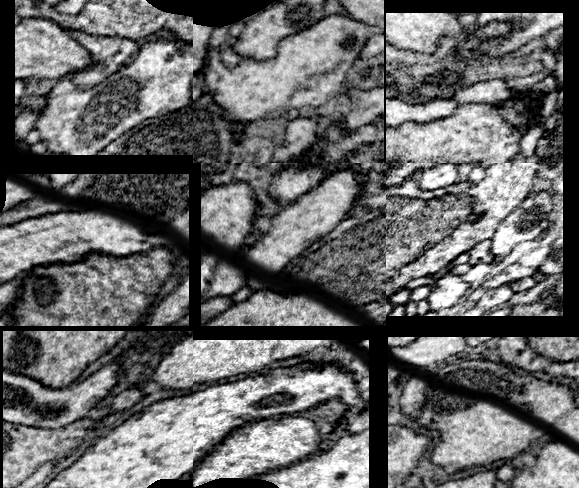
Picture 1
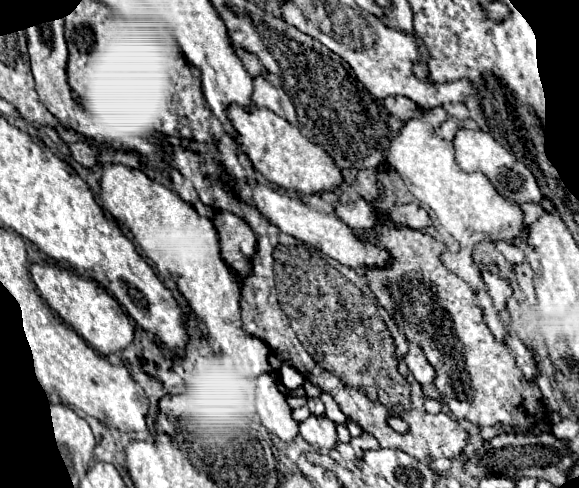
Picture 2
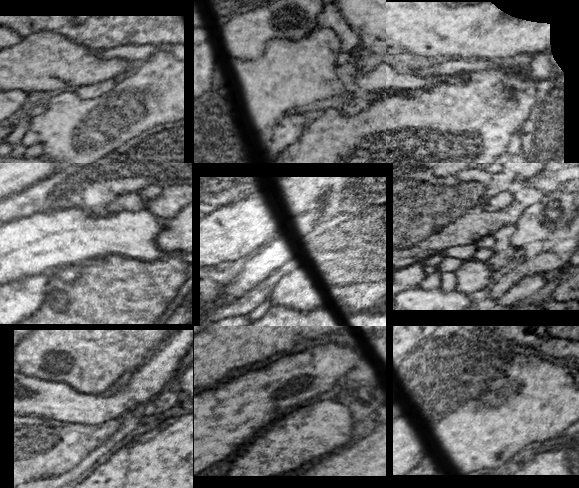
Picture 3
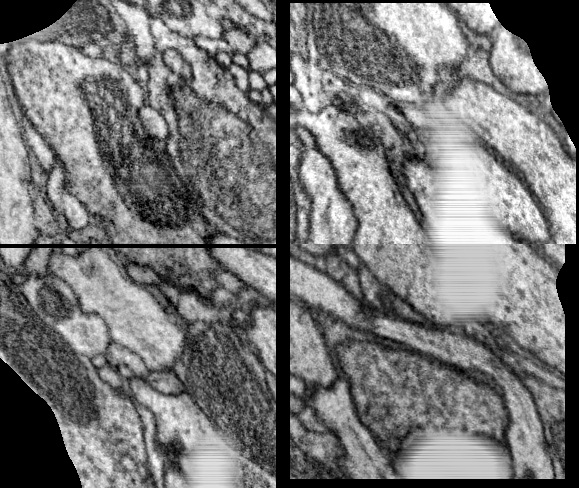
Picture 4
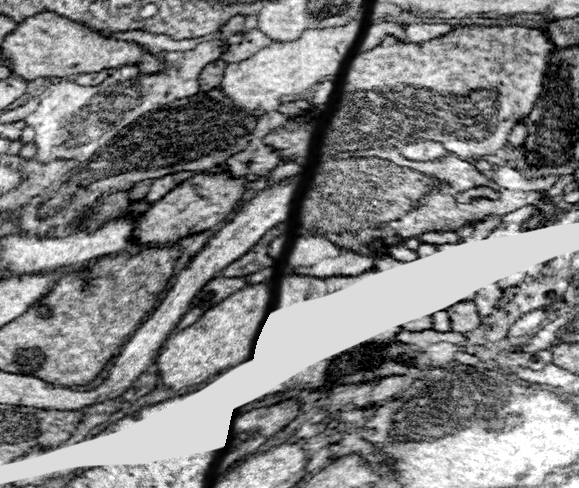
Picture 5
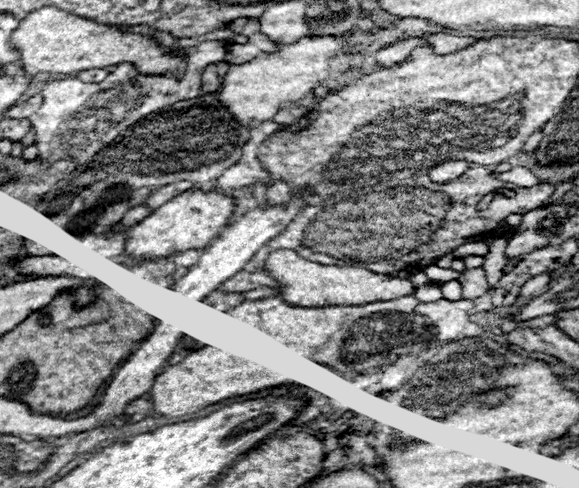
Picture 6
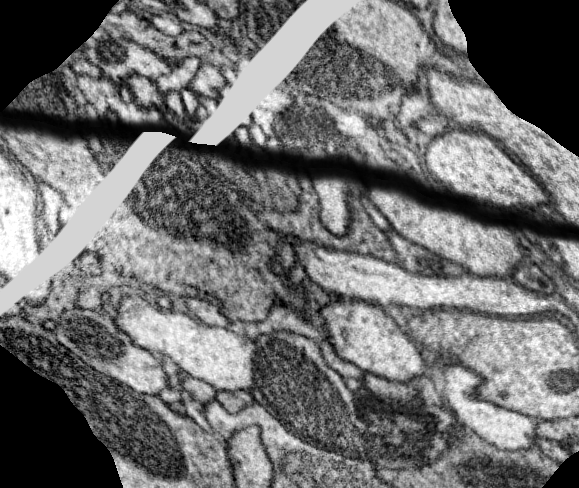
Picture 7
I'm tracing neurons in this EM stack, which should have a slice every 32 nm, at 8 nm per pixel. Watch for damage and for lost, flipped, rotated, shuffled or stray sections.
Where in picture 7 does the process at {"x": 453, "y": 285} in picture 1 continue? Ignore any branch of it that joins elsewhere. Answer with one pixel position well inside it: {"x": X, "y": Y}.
{"x": 209, "y": 80}

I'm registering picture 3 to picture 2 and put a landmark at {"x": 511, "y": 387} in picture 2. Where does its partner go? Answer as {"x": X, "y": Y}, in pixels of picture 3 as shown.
{"x": 479, "y": 100}

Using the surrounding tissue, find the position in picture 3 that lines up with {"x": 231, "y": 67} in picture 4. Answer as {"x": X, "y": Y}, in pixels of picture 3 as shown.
{"x": 475, "y": 245}

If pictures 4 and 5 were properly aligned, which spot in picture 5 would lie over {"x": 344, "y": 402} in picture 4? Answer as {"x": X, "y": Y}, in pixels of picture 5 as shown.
{"x": 116, "y": 242}

